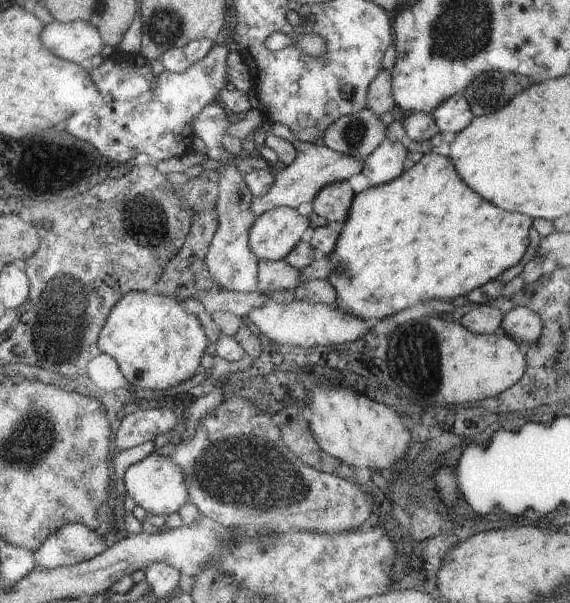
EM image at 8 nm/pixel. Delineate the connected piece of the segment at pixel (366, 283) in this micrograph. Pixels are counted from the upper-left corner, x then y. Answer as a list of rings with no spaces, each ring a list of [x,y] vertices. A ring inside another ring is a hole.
[[[428,152],[415,165],[412,165],[410,169],[406,169],[396,179],[385,184],[371,186],[354,196],[349,214],[346,221],[344,221],[346,228],[340,232],[332,253],[337,267],[329,275],[328,281],[337,292],[336,306],[340,310],[350,313],[352,316],[370,321],[371,318],[383,319],[390,317],[390,315],[395,315],[402,311],[402,309],[412,308],[412,305],[416,306],[416,303],[420,303],[420,301],[424,302],[424,299],[452,301],[457,297],[466,296],[474,289],[495,280],[503,271],[514,267],[522,259],[530,243],[528,231],[532,227],[532,221],[533,219],[526,214],[509,212],[486,201],[464,183],[464,180],[460,177],[460,174],[456,171],[452,160],[448,156],[437,154],[436,152]]]

